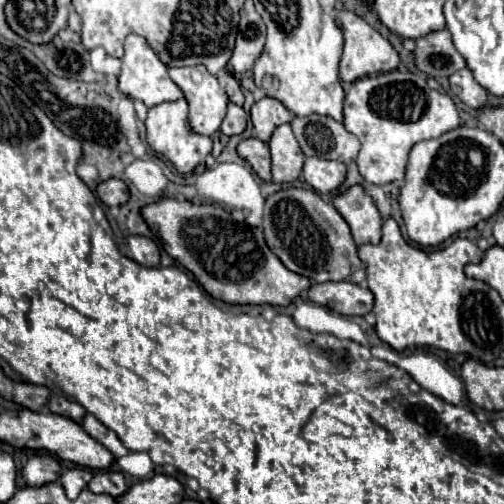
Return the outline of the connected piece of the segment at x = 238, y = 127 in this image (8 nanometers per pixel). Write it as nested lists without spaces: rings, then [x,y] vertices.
[[[229,103],[229,109],[227,109],[227,117],[221,125],[221,133],[225,135],[239,135],[243,133],[247,127],[247,115],[243,111],[243,107],[235,105],[235,103]]]

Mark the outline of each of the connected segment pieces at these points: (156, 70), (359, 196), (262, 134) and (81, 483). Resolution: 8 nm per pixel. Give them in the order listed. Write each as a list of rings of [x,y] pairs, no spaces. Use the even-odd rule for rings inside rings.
[[[129,35],[125,39],[125,57],[121,59],[121,73],[119,73],[119,91],[127,97],[143,101],[147,107],[155,107],[165,101],[177,101],[183,97],[183,91],[169,79],[167,67],[159,61],[157,53],[147,45],[147,41],[139,35]]]
[[[353,185],[335,197],[335,209],[351,227],[355,243],[361,247],[365,243],[377,245],[381,241],[383,219],[373,205],[373,199],[365,193],[361,185]]]
[[[263,97],[261,101],[257,101],[251,107],[251,121],[253,121],[253,129],[257,139],[261,139],[263,143],[267,143],[273,135],[273,131],[283,125],[283,123],[291,123],[291,111],[279,103],[277,99],[271,97]]]
[[[73,467],[61,473],[59,483],[65,485],[67,497],[77,497],[77,493],[81,493],[81,489],[87,487],[87,483],[91,481],[91,471],[89,469],[81,469],[81,467]]]

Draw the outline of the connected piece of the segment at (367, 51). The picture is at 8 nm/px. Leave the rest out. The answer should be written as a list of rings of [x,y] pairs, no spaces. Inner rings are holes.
[[[339,11],[335,15],[335,21],[339,25],[339,29],[343,31],[343,37],[345,37],[345,49],[343,49],[343,57],[341,57],[341,79],[345,83],[351,83],[351,81],[357,81],[361,77],[369,77],[369,75],[379,75],[379,73],[387,73],[387,71],[393,71],[397,69],[399,65],[399,55],[397,51],[391,47],[391,43],[381,35],[377,33],[371,25],[367,25],[361,17],[357,17],[355,13],[351,11]]]

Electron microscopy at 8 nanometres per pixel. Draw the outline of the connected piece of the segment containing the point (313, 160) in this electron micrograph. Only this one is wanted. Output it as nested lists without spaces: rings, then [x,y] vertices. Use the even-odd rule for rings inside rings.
[[[307,157],[303,165],[303,179],[321,195],[333,193],[345,183],[347,167],[341,161],[327,161],[321,157]]]

